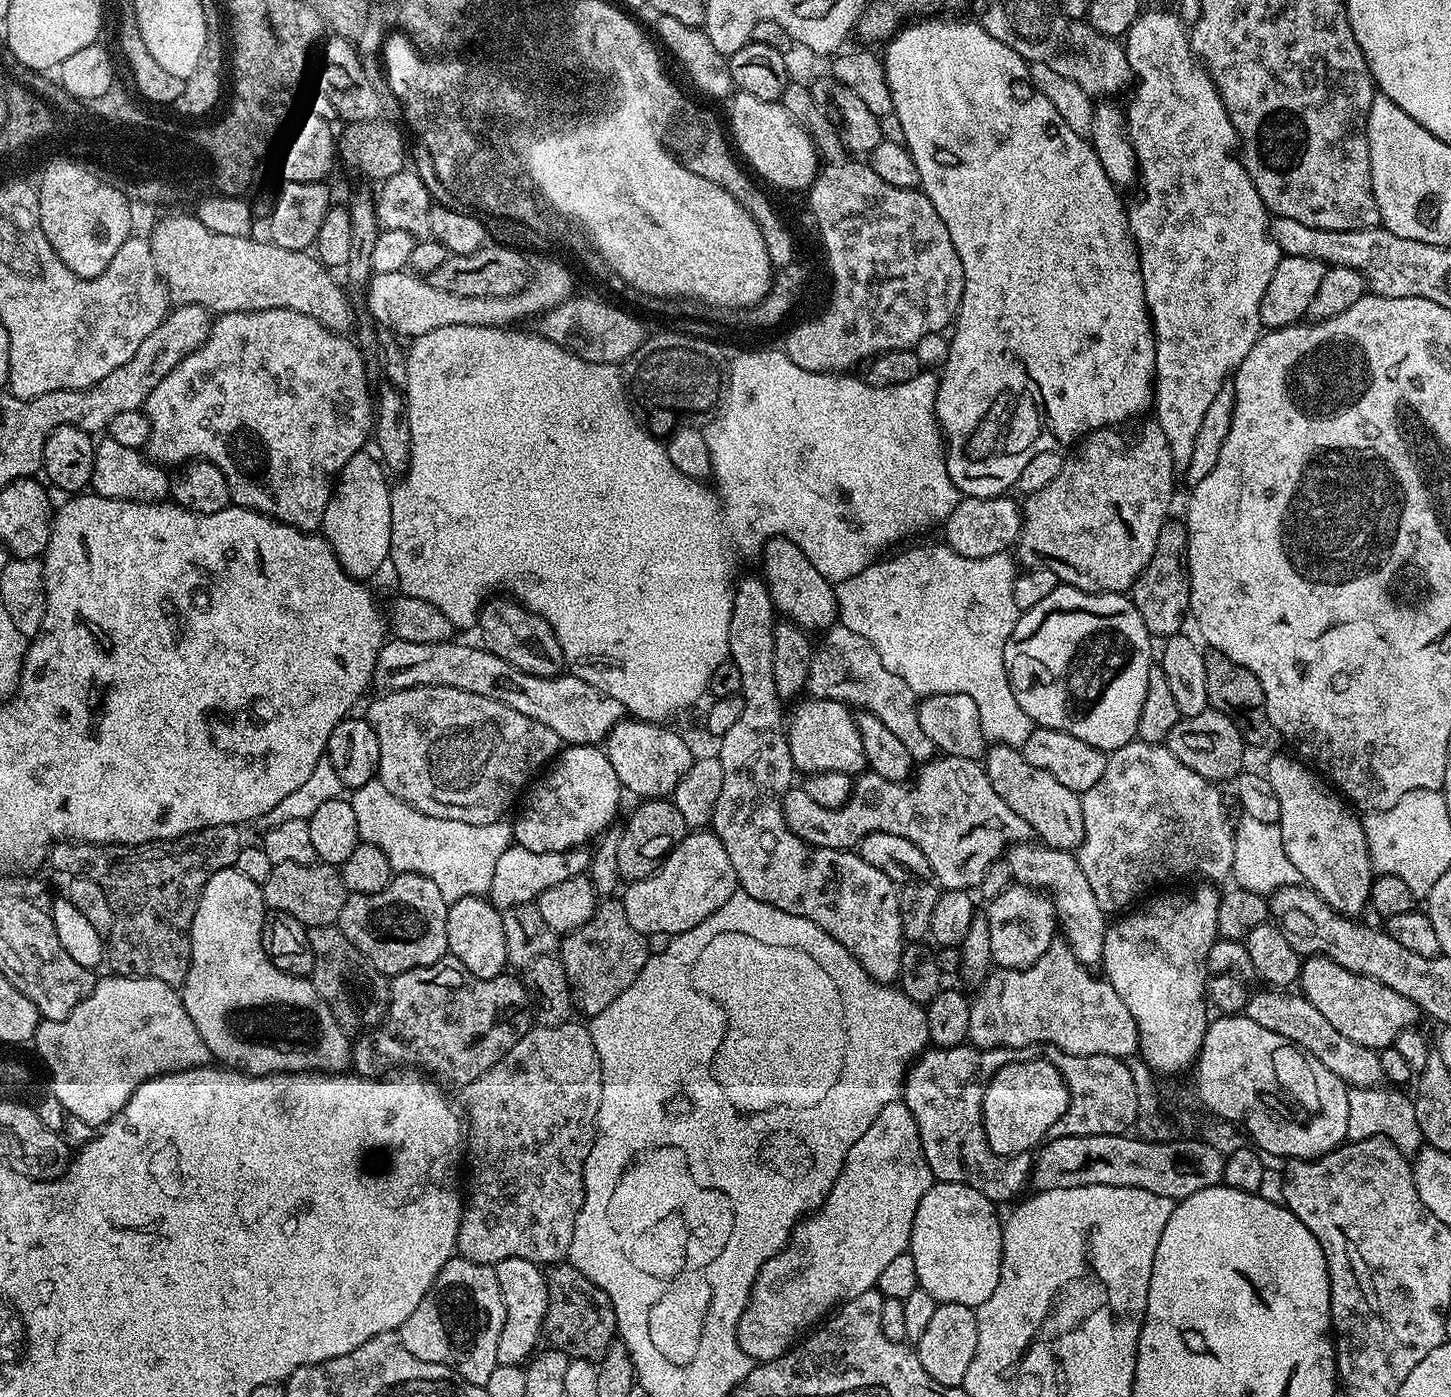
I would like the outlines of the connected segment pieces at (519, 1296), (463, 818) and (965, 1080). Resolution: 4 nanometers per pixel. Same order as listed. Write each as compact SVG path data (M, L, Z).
M506 1258L494 1267L506 1306L506 1322L498 1338L496 1363L523 1365L537 1351L536 1343L539 1345L542 1340L548 1305L548 1282L541 1265L526 1262L526 1258Z
M418 686L417 688L407 688L397 692L385 691L373 702L366 713L368 725L374 730L378 738L378 754L380 755L380 771L378 779L394 796L404 803L408 803L414 810L420 811L427 816L434 818L446 818L454 822L470 822L471 824L489 824L495 820L505 819L508 807L516 800L516 795L529 787L528 779L547 762L561 751L562 741L550 726L542 726L534 722L534 718L526 718L526 714L518 714L518 710L510 710L502 706L502 702L494 702L494 698L482 698L482 694L470 694L466 690L458 690L450 686Z
M968 1042L959 1044L957 1048L932 1046L912 1061L912 1066L908 1069L902 1085L902 1102L908 1107L910 1114L914 1114L914 1122L918 1126L918 1134L922 1142L922 1154L930 1166L933 1177L939 1183L970 1186L970 1190L978 1190L978 1194L982 1194L997 1206L1003 1206L1007 1200L1015 1201L1021 1195L1019 1192L1023 1190L1024 1183L1027 1180L1029 1183L1030 1180L1033 1157L1028 1154L999 1156L990 1148L983 1126L983 1096L984 1089L994 1078L998 1069L1012 1061L1037 1058L1052 1063L1060 1071L1071 1096L1068 1109L1051 1128L1051 1138L1085 1136L1086 1134L1118 1136L1127 1133L1135 1125L1136 1117L1140 1115L1138 1090L1131 1067L1119 1056L1066 1054L1052 1044L1031 1044L1025 1048L973 1048Z

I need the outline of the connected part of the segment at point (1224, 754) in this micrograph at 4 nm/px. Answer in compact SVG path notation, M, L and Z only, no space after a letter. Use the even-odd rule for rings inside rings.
M1211 708L1202 714L1181 717L1168 733L1164 745L1175 757L1180 758L1183 765L1213 782L1235 779L1244 766L1246 745L1239 730L1230 718Z

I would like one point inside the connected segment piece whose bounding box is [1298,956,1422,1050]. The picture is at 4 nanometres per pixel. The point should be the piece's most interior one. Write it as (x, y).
(1372, 1015)

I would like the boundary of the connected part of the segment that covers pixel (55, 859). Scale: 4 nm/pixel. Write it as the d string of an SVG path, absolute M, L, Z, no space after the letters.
M223 824L222 826L214 826L213 828L203 828L197 832L187 832L186 835L179 836L173 840L158 840L151 844L81 844L76 842L57 842L50 849L50 864L53 864L60 871L60 874L85 876L94 882L98 882L98 886L102 886L102 890L106 890L108 901L110 902L110 910L116 919L112 927L112 932L106 937L106 964L107 967L112 967L109 969L115 975L141 976L142 978L157 980L158 982L166 982L173 986L180 986L183 985L186 974L190 970L190 958L192 957L192 919L200 901L200 892L206 886L209 878L218 870L231 868L235 865L242 847L240 832L241 829L237 825Z

